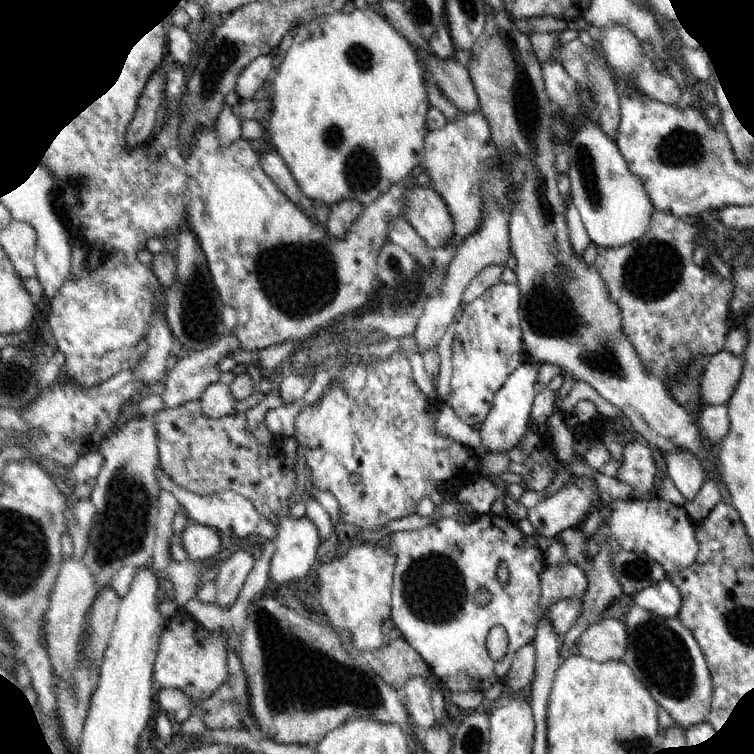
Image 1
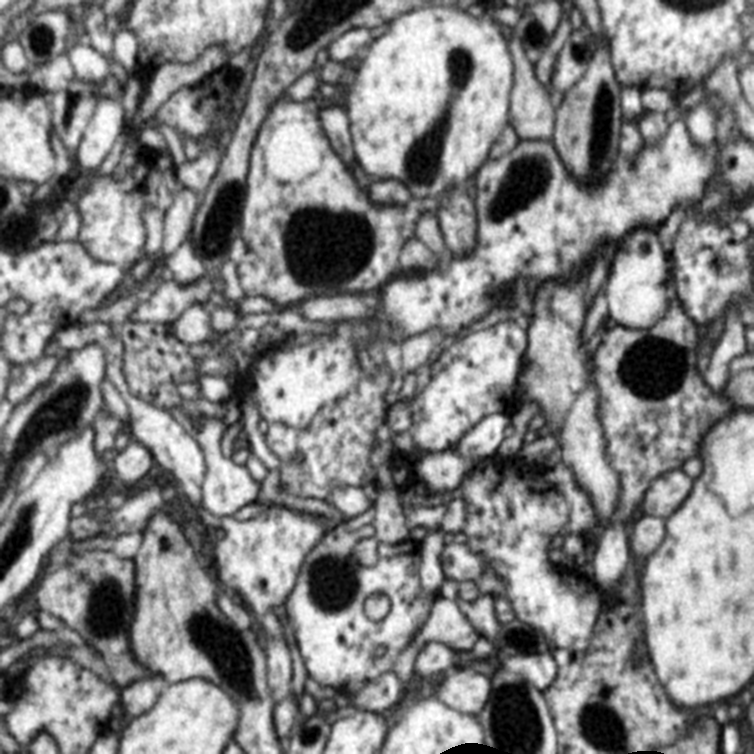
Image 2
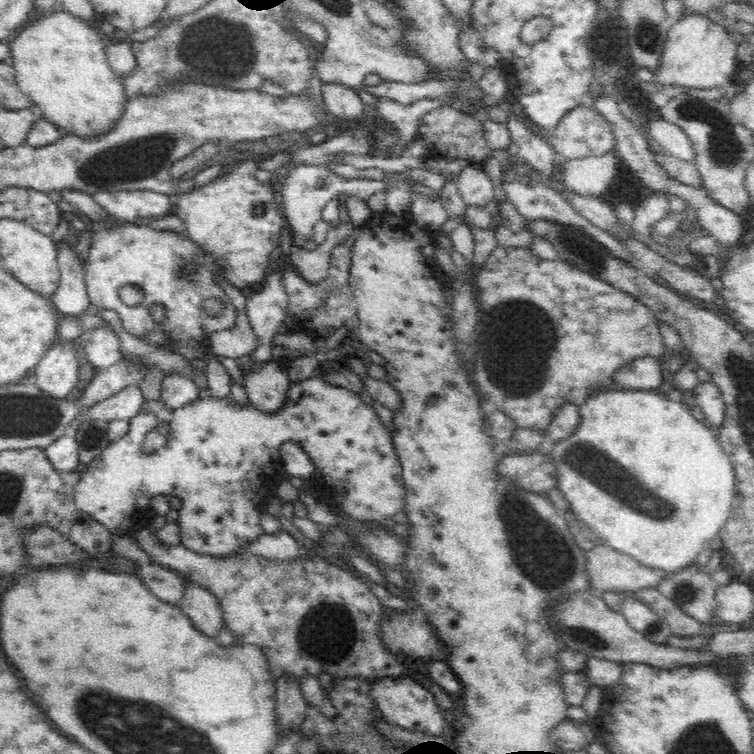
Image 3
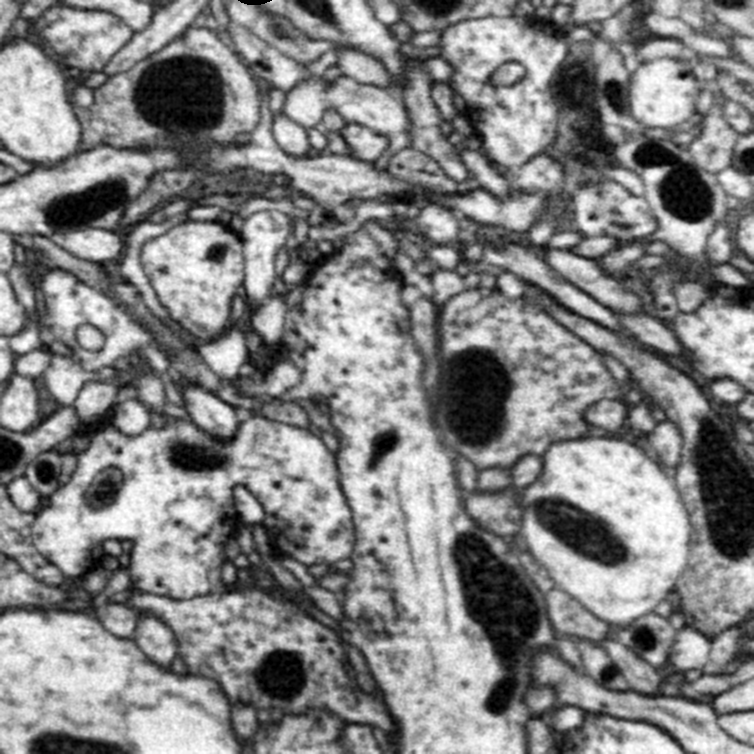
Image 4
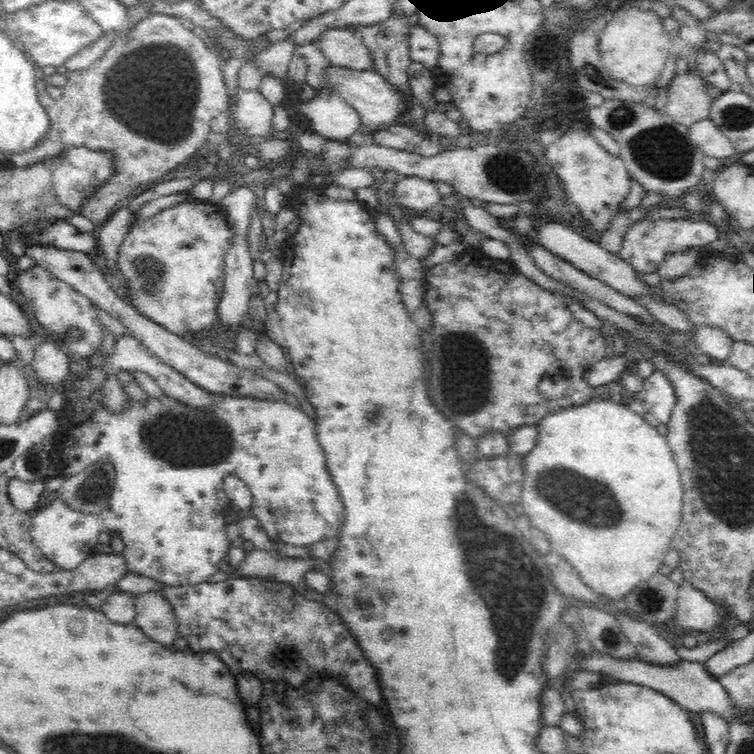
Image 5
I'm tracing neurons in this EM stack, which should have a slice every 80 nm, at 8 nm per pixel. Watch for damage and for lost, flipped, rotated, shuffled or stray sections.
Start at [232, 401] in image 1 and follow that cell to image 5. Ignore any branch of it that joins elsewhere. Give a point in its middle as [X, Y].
[413, 195]

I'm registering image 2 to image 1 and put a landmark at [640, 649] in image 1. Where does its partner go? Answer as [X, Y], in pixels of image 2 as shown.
[501, 711]

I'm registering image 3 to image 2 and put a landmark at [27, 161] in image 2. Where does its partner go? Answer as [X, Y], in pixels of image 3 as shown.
[674, 68]

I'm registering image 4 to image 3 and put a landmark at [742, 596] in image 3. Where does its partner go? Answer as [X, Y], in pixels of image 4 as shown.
[701, 642]

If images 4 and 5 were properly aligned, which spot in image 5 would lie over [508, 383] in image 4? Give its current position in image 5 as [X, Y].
[497, 352]

